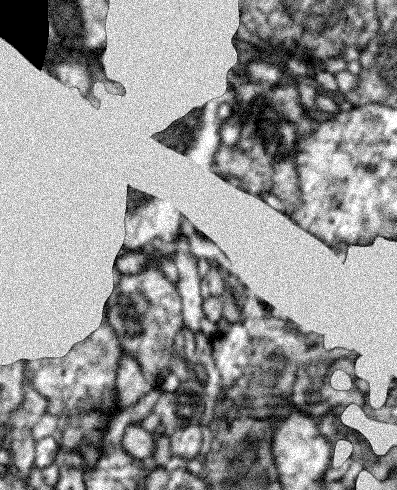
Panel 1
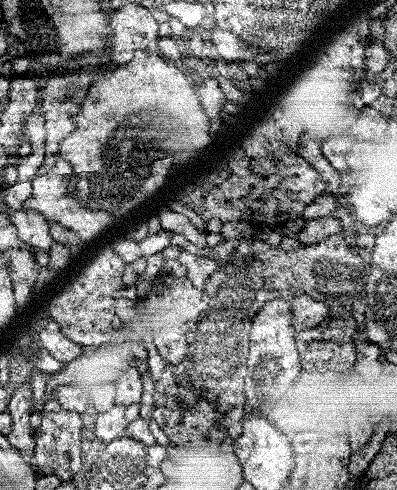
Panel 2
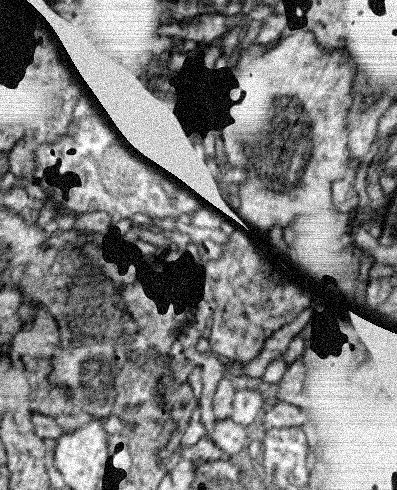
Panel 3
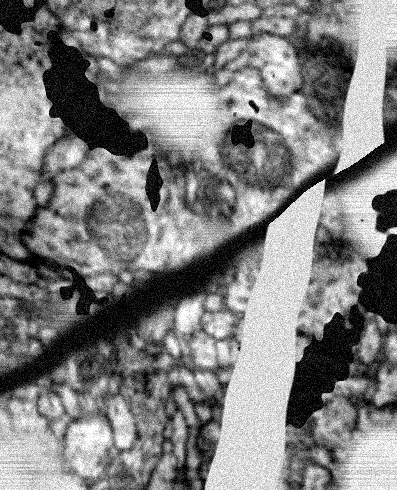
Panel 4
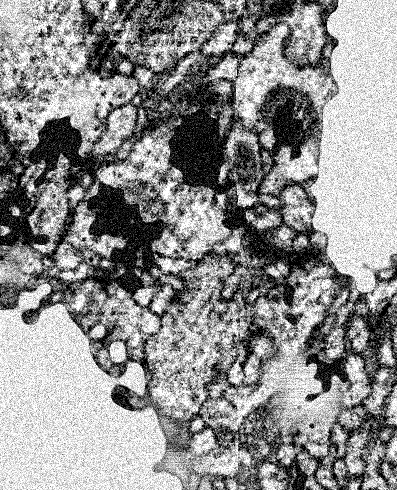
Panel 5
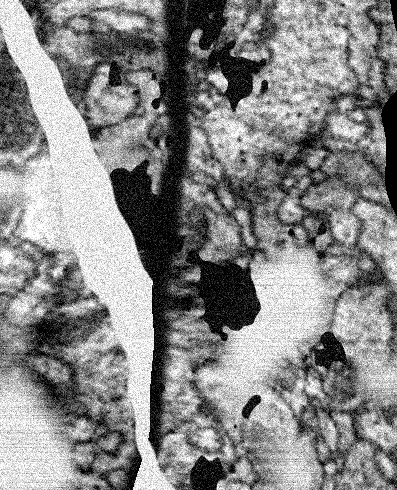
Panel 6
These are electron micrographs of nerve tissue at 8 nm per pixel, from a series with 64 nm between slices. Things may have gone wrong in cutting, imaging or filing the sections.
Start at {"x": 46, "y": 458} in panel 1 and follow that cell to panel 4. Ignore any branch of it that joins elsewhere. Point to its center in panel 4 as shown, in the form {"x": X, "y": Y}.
{"x": 389, "y": 377}

